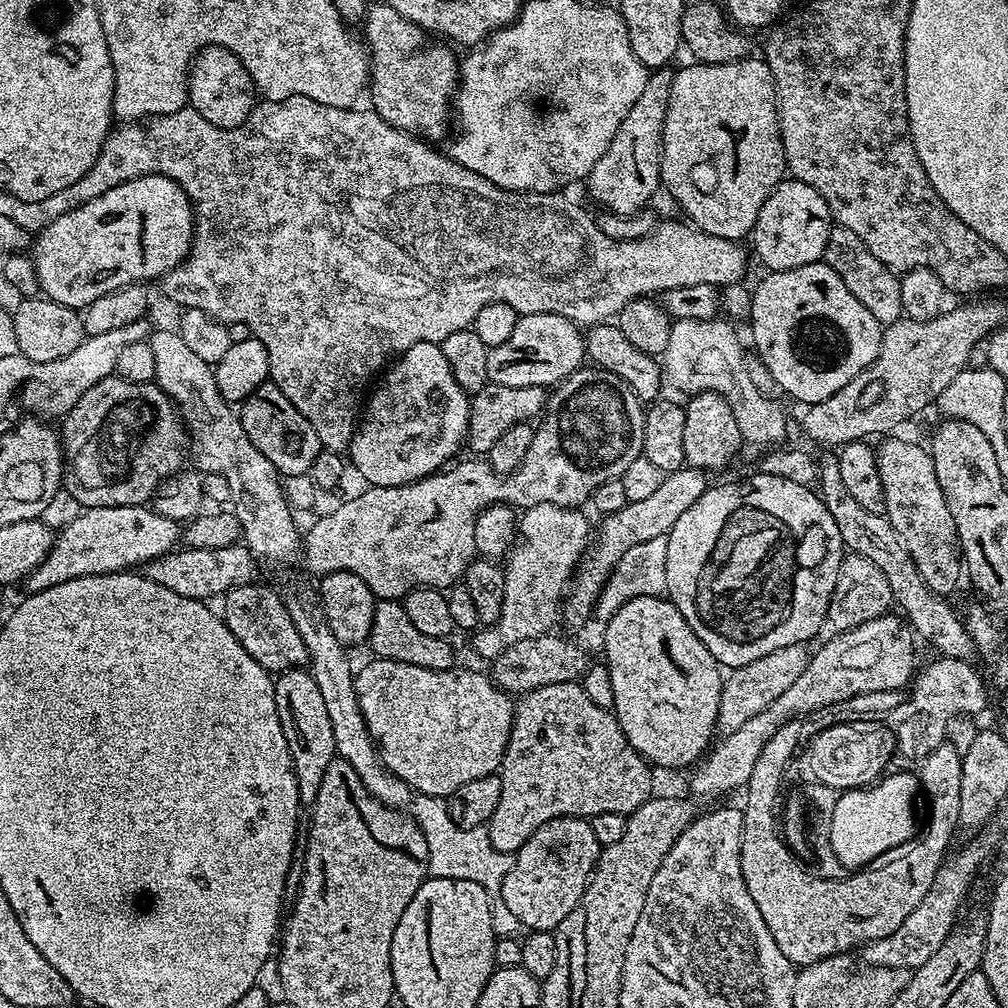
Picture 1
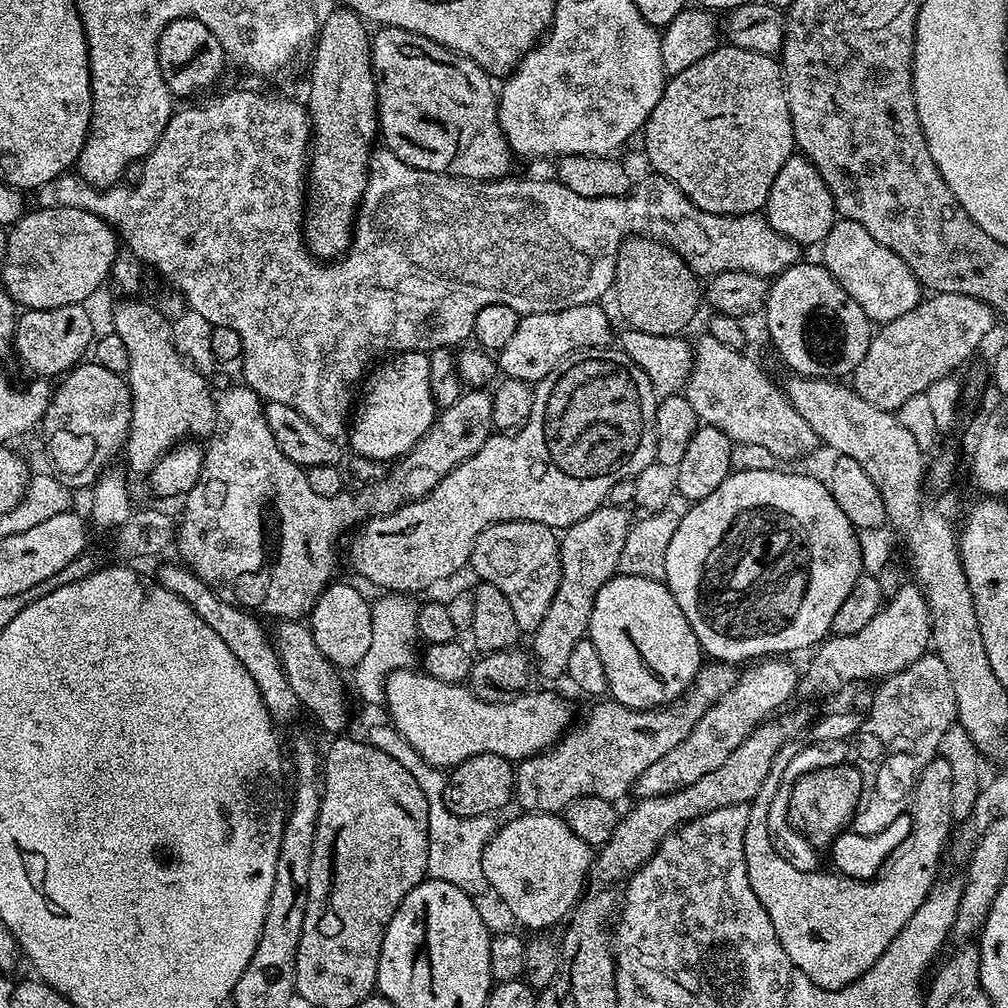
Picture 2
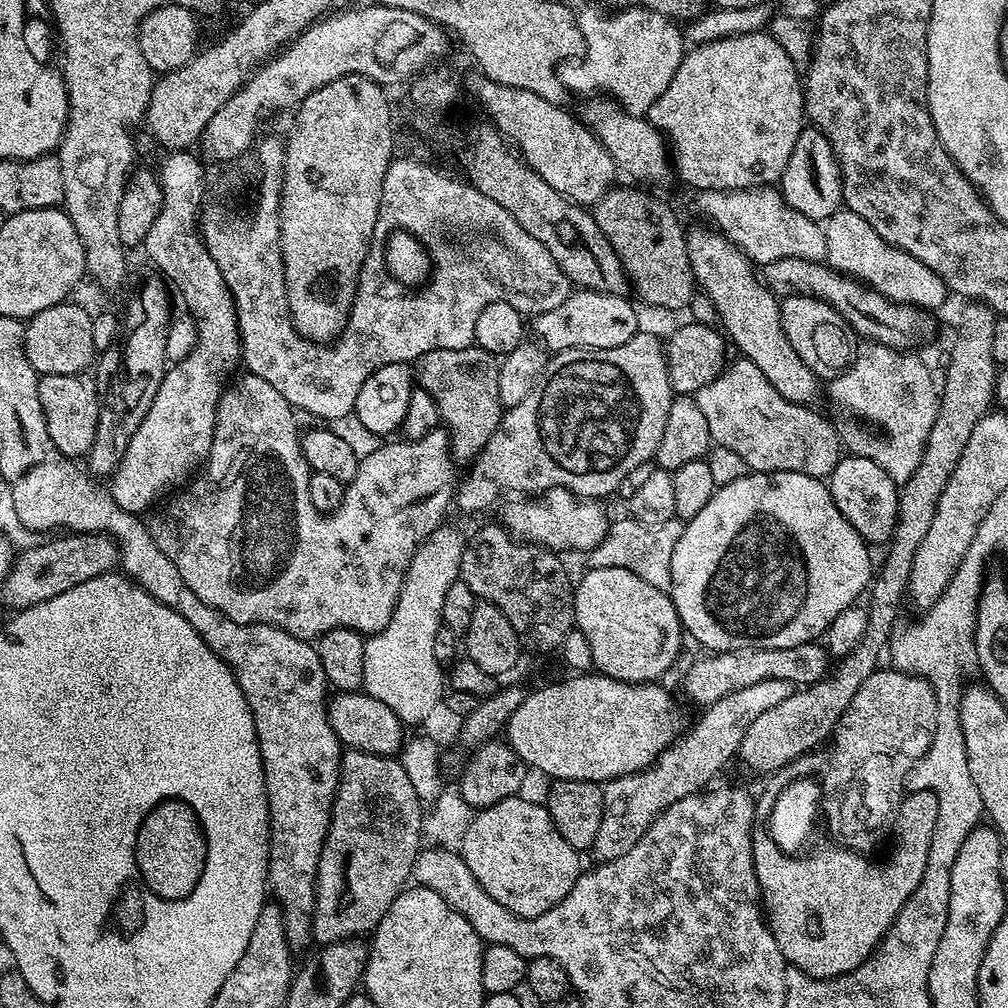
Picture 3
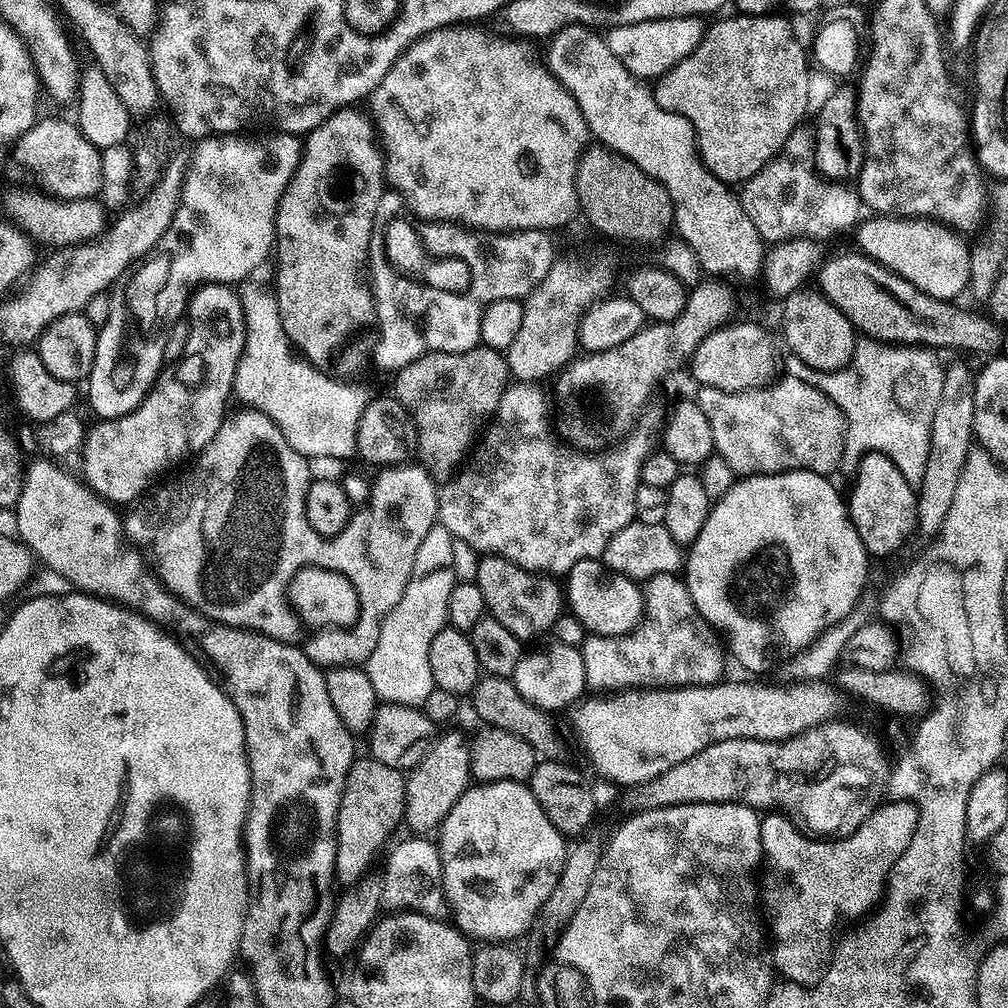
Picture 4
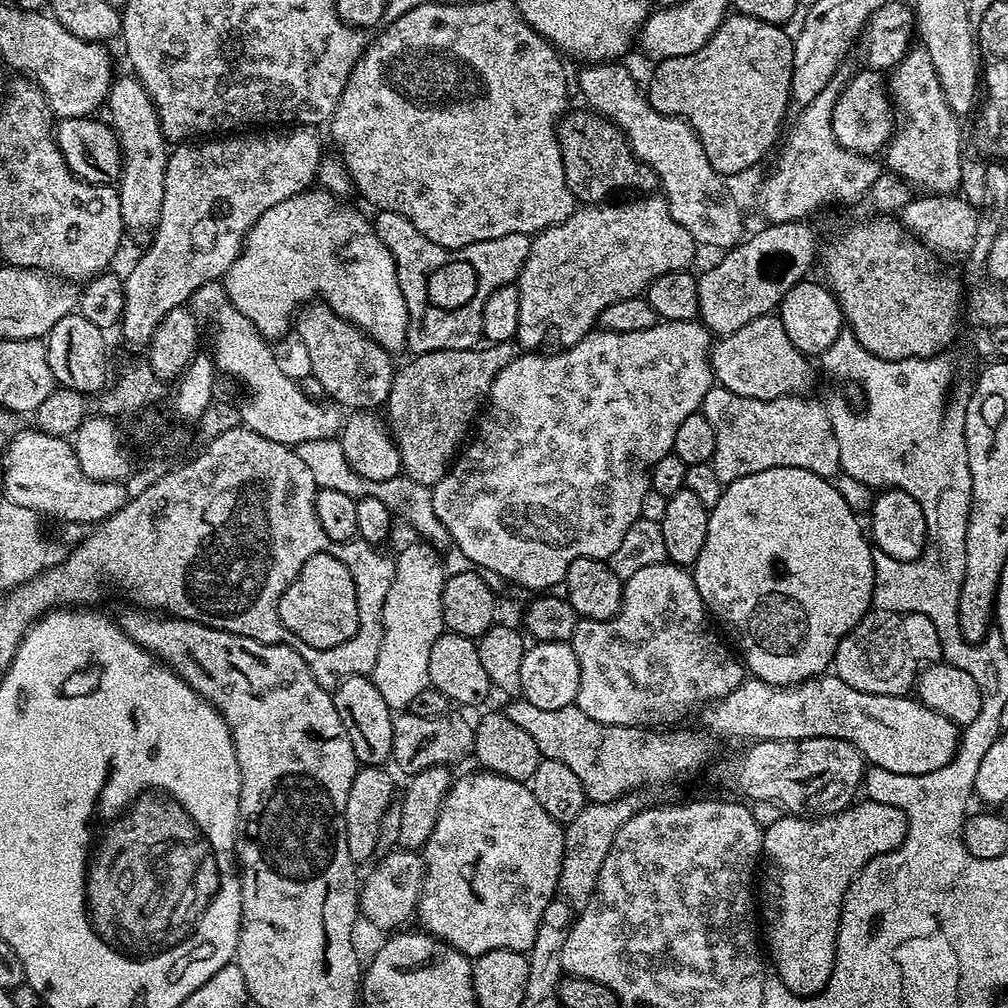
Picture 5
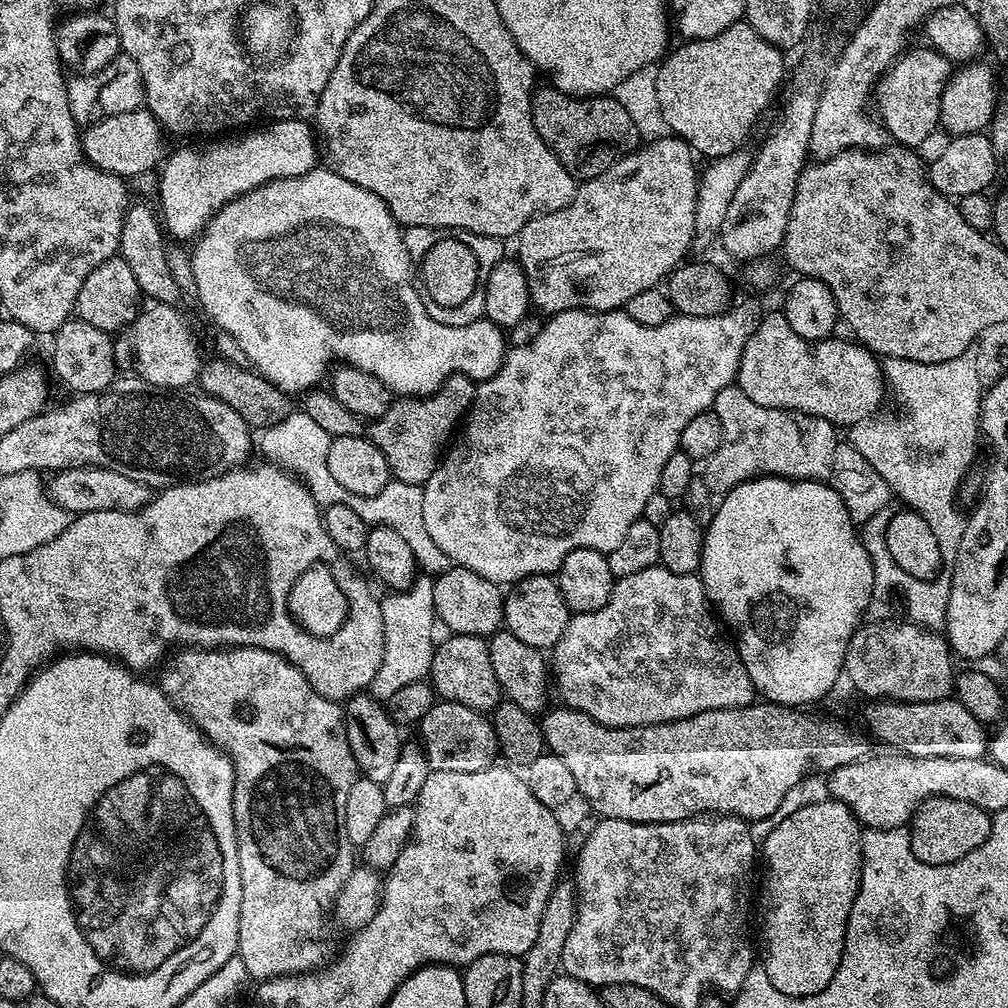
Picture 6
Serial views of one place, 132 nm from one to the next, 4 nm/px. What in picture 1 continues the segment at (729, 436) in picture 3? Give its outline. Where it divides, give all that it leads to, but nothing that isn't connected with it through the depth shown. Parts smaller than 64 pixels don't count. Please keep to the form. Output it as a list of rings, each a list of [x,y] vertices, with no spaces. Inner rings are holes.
[[[723,319],[673,320],[670,343],[666,345],[662,357],[663,375],[667,383],[669,380],[680,392],[713,392],[726,398],[734,419],[738,421],[738,430],[742,430],[742,438],[749,445],[783,445],[784,435],[788,432],[788,420],[783,410],[776,405],[777,401],[762,394],[762,390],[758,390],[758,386],[754,386],[754,382],[746,375],[745,345],[740,345],[740,336],[735,332],[737,329],[727,319]]]

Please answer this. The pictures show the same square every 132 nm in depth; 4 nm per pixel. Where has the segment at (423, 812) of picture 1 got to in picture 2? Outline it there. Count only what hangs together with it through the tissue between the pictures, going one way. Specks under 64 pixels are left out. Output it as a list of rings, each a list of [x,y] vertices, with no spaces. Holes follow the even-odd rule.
[[[391,723],[376,724],[366,733],[368,743],[381,748],[390,758],[394,758],[422,786],[422,794],[426,794],[428,803],[428,876],[433,880],[450,882],[458,886],[458,890],[467,892],[473,898],[480,898],[483,892],[489,891],[486,874],[482,870],[482,854],[484,847],[491,841],[498,827],[495,815],[490,816],[456,816],[444,805],[445,777],[431,764],[427,764],[419,754],[410,747],[398,734],[398,730]]]

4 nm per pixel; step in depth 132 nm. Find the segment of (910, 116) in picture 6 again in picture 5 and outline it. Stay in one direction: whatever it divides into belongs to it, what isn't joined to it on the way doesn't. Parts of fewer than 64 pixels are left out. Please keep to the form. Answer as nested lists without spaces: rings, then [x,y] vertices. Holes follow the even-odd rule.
[[[876,70],[857,71],[844,85],[840,97],[834,102],[832,129],[834,138],[846,150],[860,156],[875,157],[876,151],[887,145],[894,131],[894,105],[882,83],[882,76]]]

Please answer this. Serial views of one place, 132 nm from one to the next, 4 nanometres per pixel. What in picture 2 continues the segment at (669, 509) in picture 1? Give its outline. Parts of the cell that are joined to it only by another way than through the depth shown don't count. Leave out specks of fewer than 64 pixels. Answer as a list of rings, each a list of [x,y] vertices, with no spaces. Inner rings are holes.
[[[602,506],[582,522],[574,522],[559,537],[561,554],[561,585],[554,594],[553,602],[546,611],[541,625],[531,633],[531,655],[534,668],[548,680],[556,680],[565,675],[570,666],[570,653],[579,640],[588,635],[590,610],[594,610],[594,598],[611,576],[617,575],[620,567],[622,546],[630,527],[630,519],[623,507]]]

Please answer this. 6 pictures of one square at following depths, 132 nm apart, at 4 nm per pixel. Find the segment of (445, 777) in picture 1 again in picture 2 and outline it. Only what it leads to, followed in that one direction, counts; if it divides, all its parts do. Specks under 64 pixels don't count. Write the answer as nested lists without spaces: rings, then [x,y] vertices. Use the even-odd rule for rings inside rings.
[[[399,668],[398,671],[392,672],[388,675],[387,682],[384,683],[384,704],[386,709],[388,708],[387,719],[390,721],[392,727],[398,730],[398,734],[402,734],[402,738],[410,745],[413,750],[420,757],[431,764],[433,768],[437,770],[451,770],[456,765],[461,764],[466,758],[470,758],[474,754],[498,754],[502,758],[513,762],[519,762],[528,756],[537,756],[539,752],[544,752],[546,749],[552,747],[557,740],[561,739],[569,731],[570,723],[568,724],[568,704],[559,696],[556,692],[535,692],[535,690],[529,690],[522,696],[516,696],[510,702],[502,702],[501,704],[491,704],[486,702],[482,698],[478,698],[473,692],[467,688],[464,684],[451,684],[450,682],[438,682],[438,678],[428,675],[423,670],[409,670],[407,668]]]

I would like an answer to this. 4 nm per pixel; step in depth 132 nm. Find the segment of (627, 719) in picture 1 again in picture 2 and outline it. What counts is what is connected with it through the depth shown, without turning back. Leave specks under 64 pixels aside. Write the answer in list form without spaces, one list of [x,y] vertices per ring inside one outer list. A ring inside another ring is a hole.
[[[623,574],[611,576],[606,582],[606,586],[602,586],[602,590],[598,590],[598,594],[594,598],[594,610],[590,610],[587,639],[594,642],[594,650],[598,650],[598,655],[602,658],[602,667],[606,669],[606,682],[611,699],[617,700],[622,706],[628,708],[663,708],[671,704],[673,700],[684,695],[684,691],[691,686],[702,667],[702,659],[700,660],[702,649],[698,638],[694,634],[690,622],[686,622],[686,614],[682,614],[682,606],[678,606],[674,594],[663,580],[651,580]]]

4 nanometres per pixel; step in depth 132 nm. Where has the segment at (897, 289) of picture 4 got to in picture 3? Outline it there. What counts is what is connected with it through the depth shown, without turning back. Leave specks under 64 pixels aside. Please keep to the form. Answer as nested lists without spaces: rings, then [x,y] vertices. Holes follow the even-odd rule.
[[[778,258],[763,265],[762,279],[767,288],[778,298],[813,296],[826,302],[846,318],[846,322],[857,337],[868,342],[885,344],[887,348],[912,350],[915,344],[930,339],[932,331],[936,328],[937,321],[931,311],[915,308],[912,304],[894,302],[878,294],[874,289],[867,288],[859,280],[842,275],[837,268],[831,268],[827,262],[806,258]]]

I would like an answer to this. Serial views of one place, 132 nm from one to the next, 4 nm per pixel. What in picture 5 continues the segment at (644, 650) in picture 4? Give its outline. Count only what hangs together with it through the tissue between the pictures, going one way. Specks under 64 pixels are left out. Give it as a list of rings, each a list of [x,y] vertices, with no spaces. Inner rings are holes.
[[[665,562],[658,566],[646,566],[634,574],[634,578],[623,581],[624,596],[620,599],[620,608],[611,620],[585,620],[577,619],[576,629],[570,641],[571,648],[578,660],[578,690],[575,705],[594,722],[603,724],[622,724],[625,726],[635,725],[637,722],[644,722],[647,716],[656,716],[659,712],[676,712],[679,708],[688,708],[691,704],[707,705],[709,702],[720,700],[726,694],[733,692],[738,685],[743,684],[746,679],[746,668],[739,659],[736,660],[728,653],[728,648],[712,633],[708,625],[709,613],[700,592],[696,588],[696,581],[693,573],[687,567]]]

